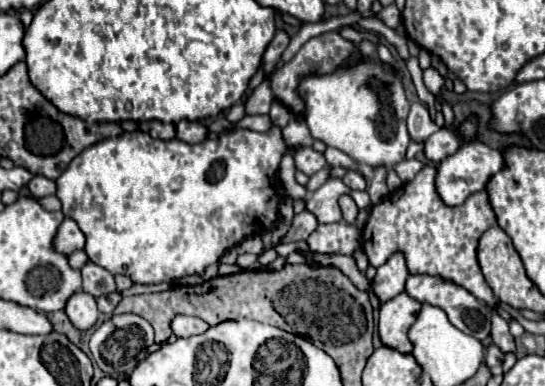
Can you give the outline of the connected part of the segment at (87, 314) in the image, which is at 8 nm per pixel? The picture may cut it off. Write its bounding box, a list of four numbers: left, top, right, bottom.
[65,289,99,331]

